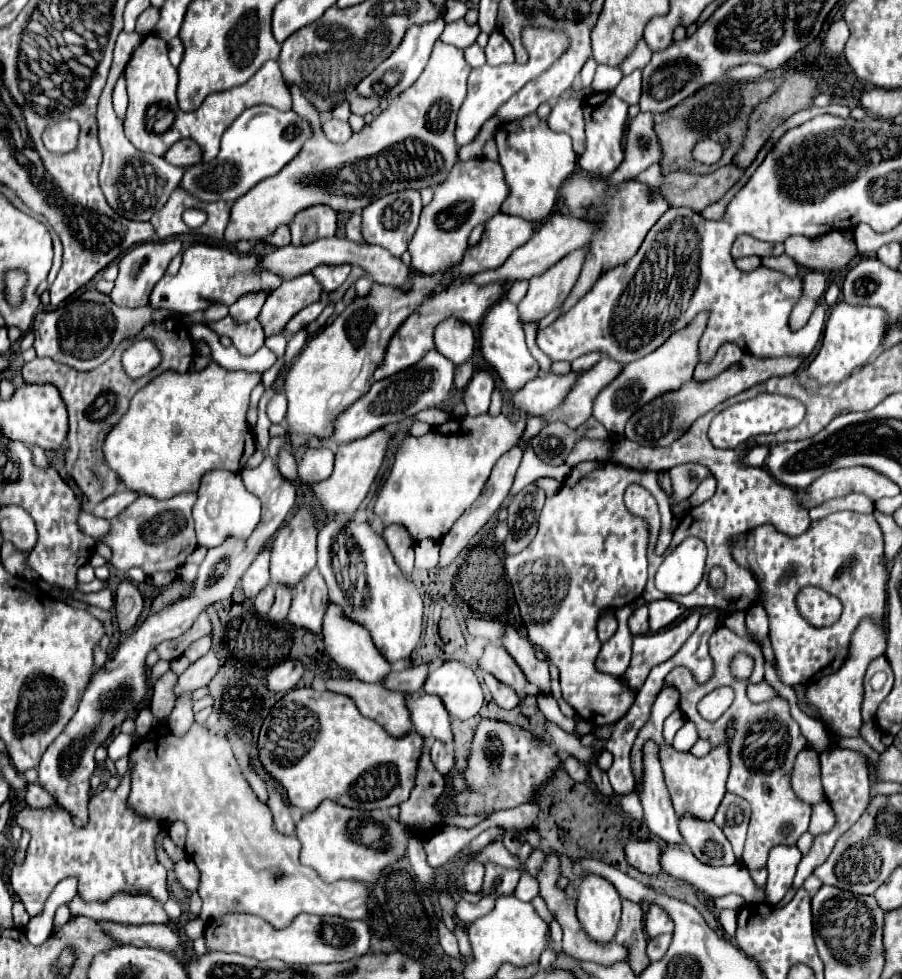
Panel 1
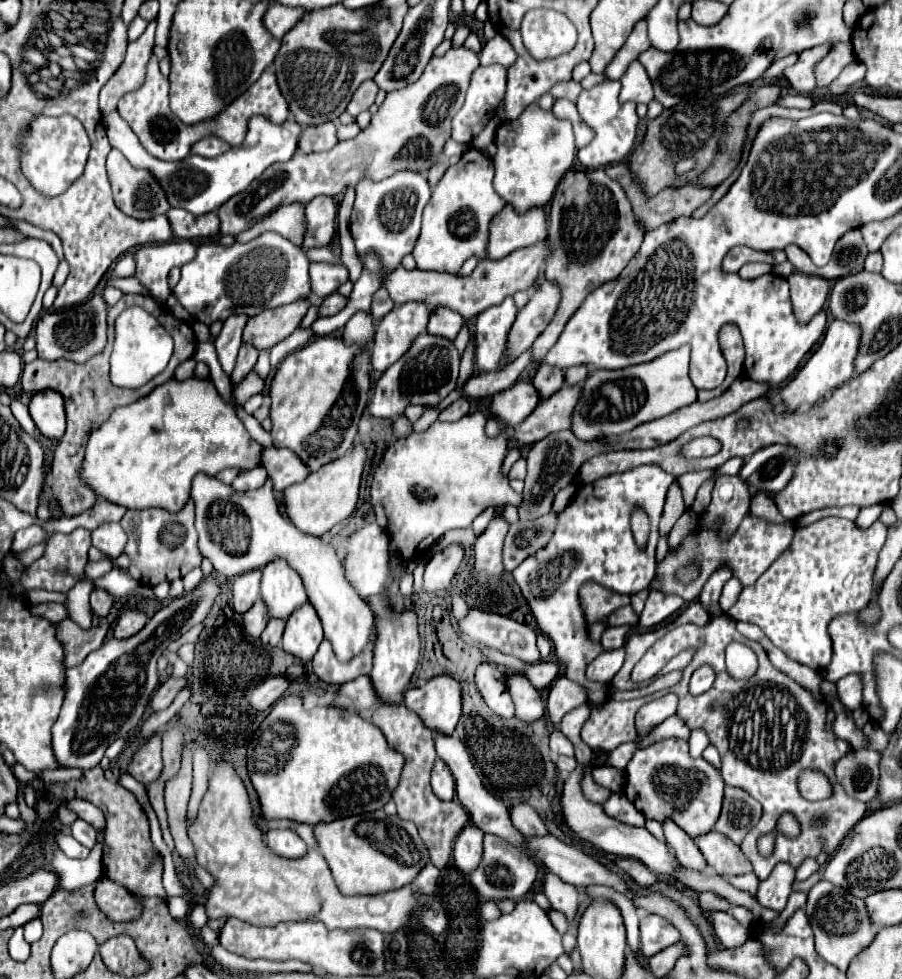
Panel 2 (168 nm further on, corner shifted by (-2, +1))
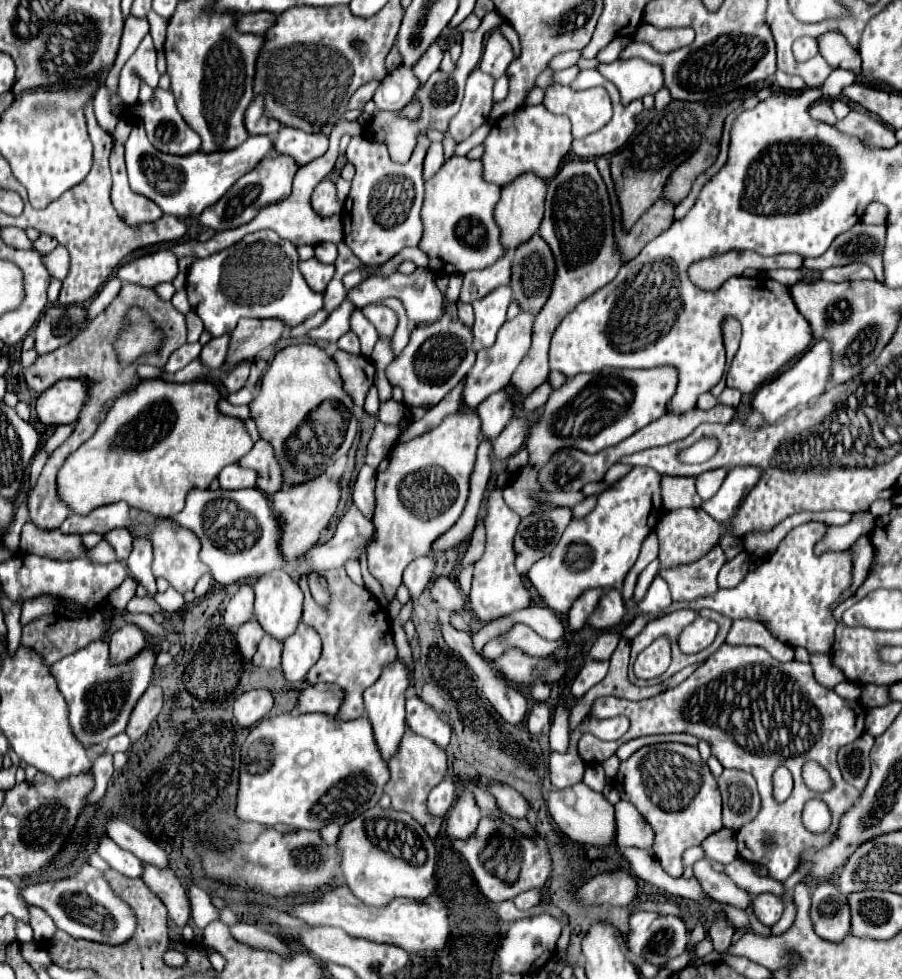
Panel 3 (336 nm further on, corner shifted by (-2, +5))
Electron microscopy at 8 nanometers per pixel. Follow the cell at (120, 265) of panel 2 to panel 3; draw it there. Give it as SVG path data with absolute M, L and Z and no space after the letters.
M157 251L131 263L119 267L117 277L121 283L139 283L145 287L155 287L165 281L173 281L179 275L177 257L173 251Z

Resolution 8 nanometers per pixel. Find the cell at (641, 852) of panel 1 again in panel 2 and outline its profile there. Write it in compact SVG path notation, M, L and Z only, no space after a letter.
M629 857L627 859L619 859L617 865L625 873L629 873L635 879L635 883L639 883L643 887L649 887L649 885L653 885L657 881L657 875L653 871L649 871L649 867L645 867L645 863L641 863L639 859L629 859Z

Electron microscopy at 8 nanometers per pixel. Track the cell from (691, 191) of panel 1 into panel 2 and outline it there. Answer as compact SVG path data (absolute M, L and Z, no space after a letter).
M617 163L617 165L609 165L605 167L607 175L611 179L617 179L621 183L621 187L625 187L631 203L633 203L633 209L637 211L637 219L641 219L641 223L645 225L645 229L649 231L651 227L659 227L663 223L669 223L681 215L691 215L697 207L701 207L707 199L711 199L715 187L703 187L703 185L697 185L697 183L691 183L691 185L683 185L683 187L665 187L663 191L659 191L655 197L647 197L643 195L645 189L639 187L639 183L633 179L633 173L631 169L627 167L627 163Z

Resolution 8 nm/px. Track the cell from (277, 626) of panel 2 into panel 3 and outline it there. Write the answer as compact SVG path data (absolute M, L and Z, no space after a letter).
M267 635L261 639L259 649L253 657L253 665L263 667L267 671L275 671L281 667L281 645L275 639L269 639Z

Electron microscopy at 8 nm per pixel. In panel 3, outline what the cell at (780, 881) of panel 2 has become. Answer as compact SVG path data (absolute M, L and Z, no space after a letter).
M763 893L763 895L757 895L755 901L753 901L753 913L755 917L767 925L767 927L773 927L779 919L781 919L781 913L783 913L783 903L777 895L771 895L771 893Z

